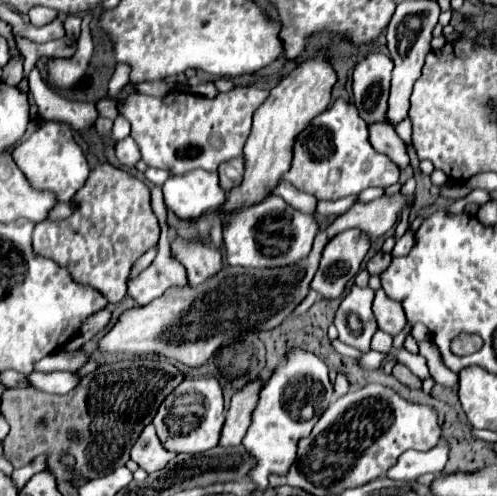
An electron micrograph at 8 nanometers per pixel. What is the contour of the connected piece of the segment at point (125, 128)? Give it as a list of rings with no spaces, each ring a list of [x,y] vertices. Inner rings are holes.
[[[118,116],[113,123],[112,138],[118,142],[129,136],[131,127],[129,122],[122,116]]]

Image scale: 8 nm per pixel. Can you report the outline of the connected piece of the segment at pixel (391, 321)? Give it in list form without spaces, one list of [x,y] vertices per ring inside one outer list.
[[[377,290],[375,292],[375,302],[373,302],[373,312],[375,312],[375,318],[377,318],[377,324],[383,332],[391,334],[391,336],[397,336],[403,328],[405,328],[405,312],[403,308],[389,298],[385,296],[383,290]]]

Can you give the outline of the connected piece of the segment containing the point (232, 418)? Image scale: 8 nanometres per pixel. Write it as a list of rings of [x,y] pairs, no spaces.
[[[259,376],[257,380],[247,382],[243,388],[239,388],[233,398],[231,398],[231,406],[225,418],[225,426],[223,426],[223,434],[221,434],[221,446],[237,446],[241,444],[243,436],[247,434],[247,428],[251,424],[251,414],[257,406],[259,400],[259,392],[265,386],[265,378],[267,376]]]

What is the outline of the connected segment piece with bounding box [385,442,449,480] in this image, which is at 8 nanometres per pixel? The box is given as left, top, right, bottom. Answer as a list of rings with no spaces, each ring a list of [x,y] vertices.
[[[441,442],[429,452],[405,452],[393,468],[387,470],[387,478],[393,480],[417,480],[421,474],[439,474],[449,460],[449,444]]]

